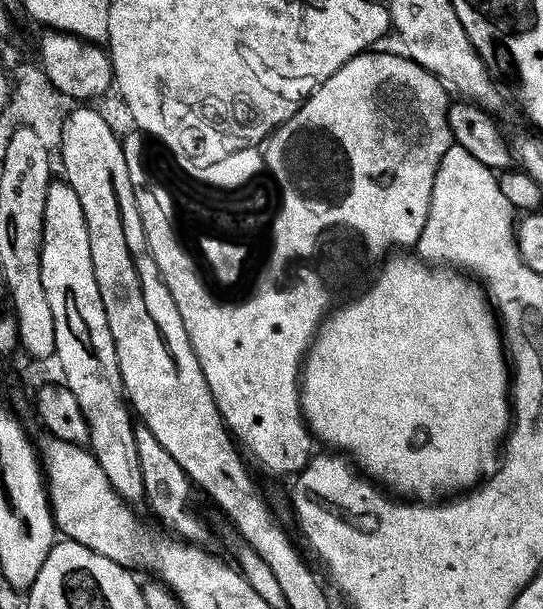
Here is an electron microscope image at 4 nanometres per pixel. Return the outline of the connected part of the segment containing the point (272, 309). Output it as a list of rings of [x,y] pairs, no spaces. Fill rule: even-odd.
[[[376,51],[359,52],[350,58],[337,72],[330,74],[322,86],[315,88],[308,95],[308,101],[271,136],[252,149],[243,147],[226,160],[212,161],[207,165],[179,164],[139,130],[132,130],[122,140],[130,186],[140,194],[144,194],[144,191],[153,192],[164,207],[164,220],[145,219],[146,242],[158,266],[158,274],[166,290],[170,290],[170,298],[174,298],[174,306],[178,306],[178,314],[182,314],[182,326],[186,326],[188,341],[198,358],[198,366],[202,366],[210,394],[216,399],[220,416],[227,424],[229,433],[243,445],[246,452],[248,447],[247,455],[252,455],[272,476],[295,477],[308,467],[308,462],[314,455],[314,437],[304,423],[304,413],[300,410],[300,374],[302,361],[316,329],[323,324],[324,317],[329,315],[330,309],[337,303],[336,291],[343,284],[350,283],[355,272],[360,272],[363,268],[375,269],[393,250],[408,250],[416,245],[422,234],[422,226],[426,226],[426,218],[430,214],[434,174],[438,174],[442,154],[446,154],[454,142],[448,125],[449,89],[422,65],[409,60],[407,55],[395,56],[392,52]]]

